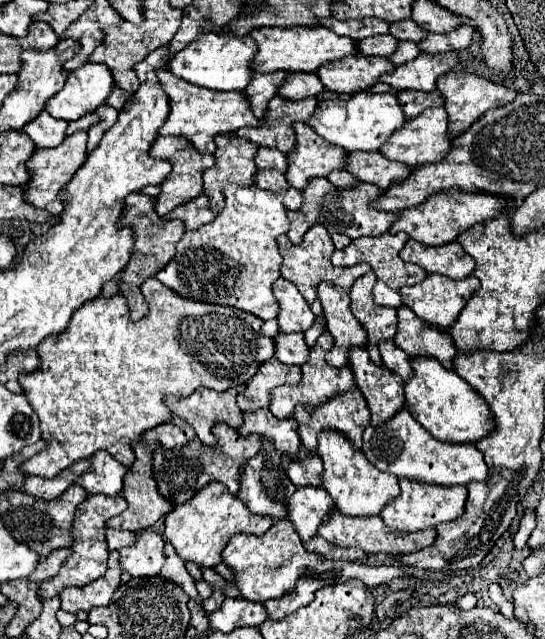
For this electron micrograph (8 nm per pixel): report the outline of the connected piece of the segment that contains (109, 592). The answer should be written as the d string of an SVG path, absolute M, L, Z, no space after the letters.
M111 551L109 553L109 569L107 573L85 585L85 587L67 587L61 591L61 609L69 613L79 613L79 611L91 611L93 607L101 607L111 603L115 591L119 589L121 583L121 567L119 567L119 553Z

